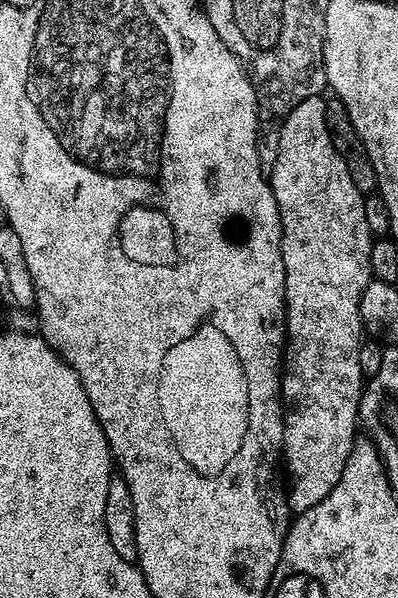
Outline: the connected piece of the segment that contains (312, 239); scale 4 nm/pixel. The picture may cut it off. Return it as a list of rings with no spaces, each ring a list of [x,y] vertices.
[[[322,95],[308,97],[308,101],[300,101],[292,113],[282,121],[280,145],[276,153],[276,165],[268,172],[270,188],[276,197],[276,205],[280,209],[282,222],[282,256],[284,257],[284,293],[286,294],[286,346],[284,348],[284,370],[282,373],[282,455],[284,467],[290,470],[290,487],[288,486],[287,506],[291,512],[298,514],[306,512],[314,505],[318,505],[332,491],[336,489],[336,481],[340,481],[340,473],[344,473],[344,465],[348,465],[348,457],[352,453],[356,442],[354,430],[359,430],[358,406],[362,400],[364,390],[364,376],[360,369],[360,349],[364,342],[364,328],[360,315],[360,299],[364,289],[372,280],[370,273],[370,244],[372,236],[368,229],[368,220],[364,217],[364,192],[356,189],[352,176],[348,173],[348,165],[336,153],[332,145],[332,137],[328,133],[326,124],[326,99]]]

